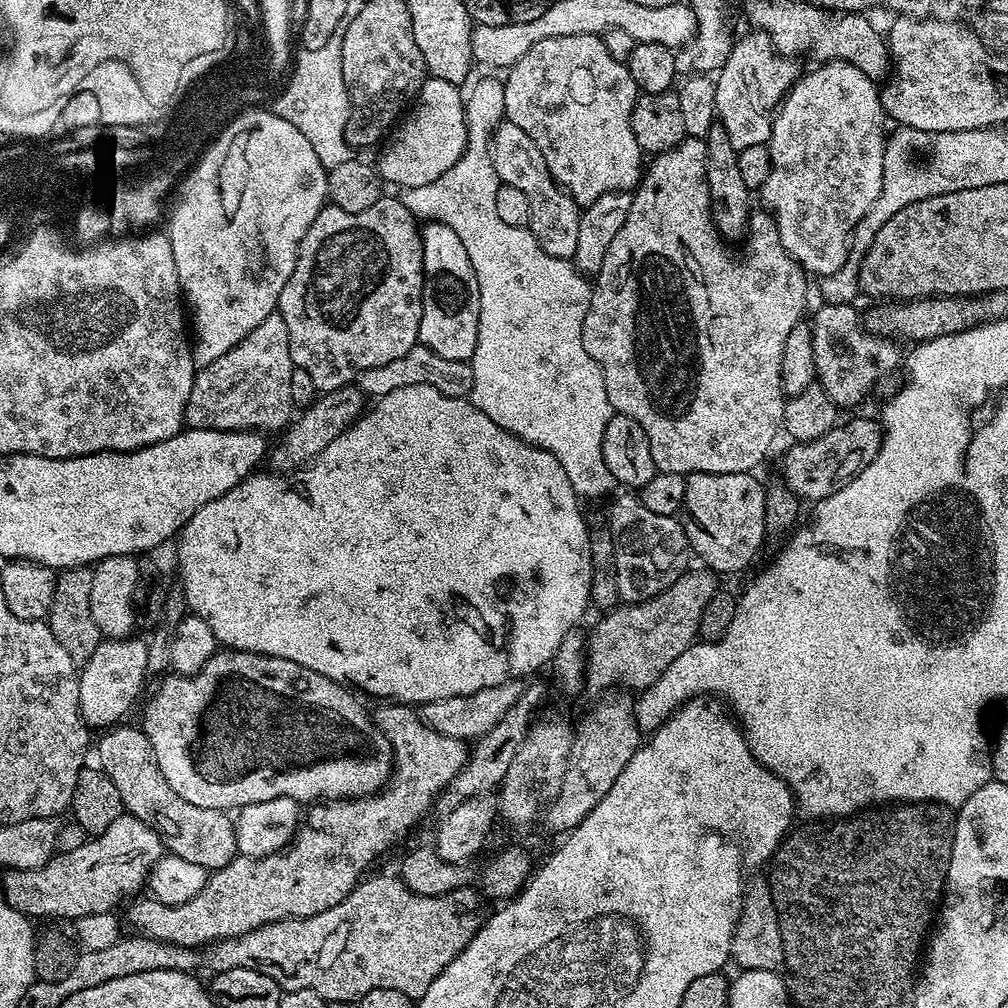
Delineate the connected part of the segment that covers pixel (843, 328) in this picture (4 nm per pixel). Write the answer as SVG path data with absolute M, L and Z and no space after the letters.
M821 303L821 308L810 319L810 331L812 333L812 346L814 348L814 366L816 367L816 379L820 387L826 390L828 397L836 403L837 409L852 408L860 404L868 396L868 391L879 382L883 376L888 376L896 368L896 363L901 363L902 352L898 349L897 341L887 336L876 336L864 328L861 313L852 309L851 303L829 304Z

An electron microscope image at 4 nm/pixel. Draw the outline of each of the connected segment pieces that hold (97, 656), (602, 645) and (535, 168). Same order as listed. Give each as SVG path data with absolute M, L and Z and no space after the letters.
M125 638L101 639L100 645L90 654L90 658L79 669L78 706L80 717L89 729L107 730L119 725L120 720L136 704L140 691L144 688L147 670L147 643L143 639Z
M699 567L685 572L674 586L662 590L662 594L654 598L637 604L621 603L599 617L601 620L586 636L587 691L604 694L615 689L612 688L615 684L621 684L624 690L649 688L662 678L666 666L691 646L700 635L702 610L706 610L706 602L718 591L717 573Z
M507 118L501 119L501 124L491 129L490 143L494 170L500 183L522 190L522 194L526 194L530 202L530 222L527 227L542 246L542 250L554 258L572 260L578 250L581 205L557 184L546 166L546 158L542 158L542 150L538 150L534 138L530 138L526 130L514 126L514 122Z

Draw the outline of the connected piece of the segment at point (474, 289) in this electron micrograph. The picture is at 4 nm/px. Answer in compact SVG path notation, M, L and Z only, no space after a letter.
M428 222L420 237L424 247L424 301L419 343L442 358L471 361L480 329L480 287L462 238L450 226Z

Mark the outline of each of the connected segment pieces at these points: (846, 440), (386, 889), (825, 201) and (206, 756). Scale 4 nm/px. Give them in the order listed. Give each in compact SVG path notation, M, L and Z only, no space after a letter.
M860 416L857 420L846 421L845 424L844 421L837 423L835 428L822 434L822 438L814 438L805 444L793 443L793 448L785 454L784 461L780 464L784 471L783 483L804 502L819 502L842 490L842 486L854 479L878 454L882 428L877 421L876 424Z
M399 875L371 876L361 879L355 890L342 898L338 906L330 906L330 910L322 910L301 920L270 922L241 936L215 941L207 949L211 971L217 973L235 968L258 970L274 978L284 992L310 992L319 999L321 996L325 1002L355 1002L375 988L402 990L402 994L409 996L413 1002L419 1000L426 990L430 990L430 982L434 982L434 978L438 978L438 974L442 974L442 970L446 970L446 966L450 966L456 955L472 941L474 934L478 934L486 919L485 897L467 886L440 896L423 896L406 887Z
M830 60L813 68L816 69L805 71L793 84L772 117L772 133L767 142L770 174L758 189L758 196L764 199L763 207L776 223L782 246L805 273L823 278L833 276L850 258L850 237L882 190L886 117L877 81L858 70L858 66L845 60Z
M217 650L210 658L210 662L202 666L200 672L168 674L160 681L162 682L156 696L150 697L148 705L144 708L142 731L146 734L149 746L154 750L158 770L162 770L166 782L170 782L170 790L174 790L178 798L186 798L186 802L194 802L194 806L239 810L254 802L270 802L270 798L294 798L301 802L354 800L375 796L392 778L394 771L392 747L386 737L377 730L375 722L370 719L369 709L366 710L360 705L361 697L355 691L345 687L341 681L326 678L314 670L306 670L306 666L298 666L298 662L290 662L286 658L277 656L263 656L257 652Z

